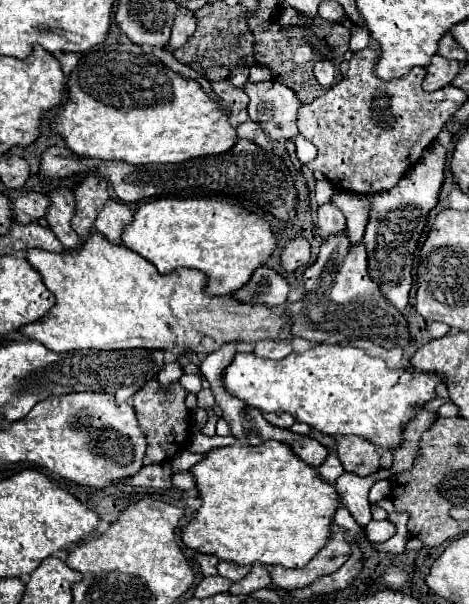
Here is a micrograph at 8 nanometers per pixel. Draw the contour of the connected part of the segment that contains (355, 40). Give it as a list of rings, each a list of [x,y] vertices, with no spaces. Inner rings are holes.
[[[355,25],[351,29],[350,50],[352,50],[352,52],[358,52],[358,50],[366,48],[368,42],[370,42],[370,34],[368,34],[368,30],[366,30],[365,27]]]

